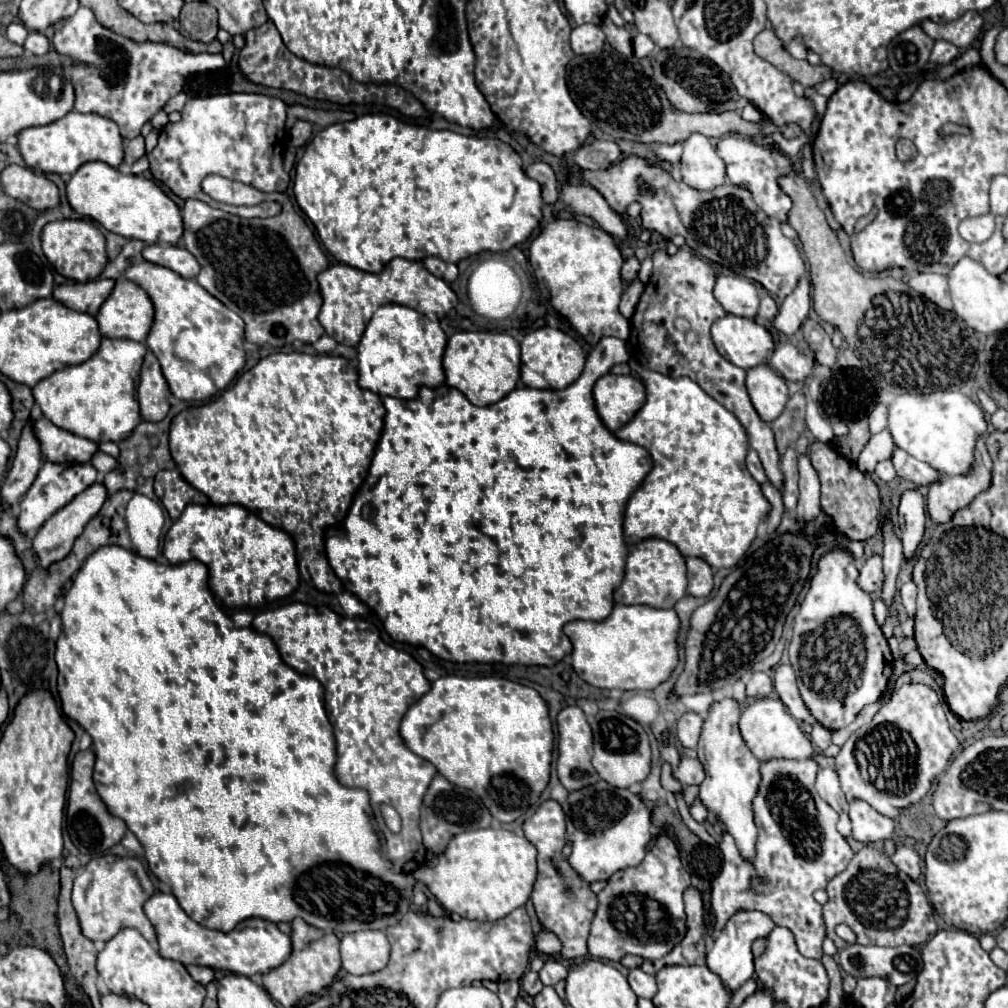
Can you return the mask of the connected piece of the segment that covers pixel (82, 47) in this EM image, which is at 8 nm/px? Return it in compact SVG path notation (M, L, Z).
M83 6L65 22L63 28L55 30L53 46L59 54L71 56L75 60L71 70L75 110L95 112L113 120L125 140L139 136L141 126L151 120L167 104L169 98L183 90L185 80L191 74L225 66L221 54L187 54L171 44L149 41L139 44L129 38L117 36L115 32L105 30L101 24L97 24L93 12Z

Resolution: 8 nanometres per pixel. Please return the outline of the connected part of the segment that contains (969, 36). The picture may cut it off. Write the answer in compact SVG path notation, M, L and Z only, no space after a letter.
M965 12L961 18L945 24L937 24L931 20L923 20L921 28L933 38L933 40L947 40L955 44L959 50L965 50L971 46L971 42L979 36L983 26L983 18L979 12Z

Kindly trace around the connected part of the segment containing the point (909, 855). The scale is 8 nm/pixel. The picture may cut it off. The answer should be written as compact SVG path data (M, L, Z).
M901 846L893 856L891 856L891 860L893 860L893 864L901 870L901 872L905 872L911 880L919 880L919 876L921 876L921 858L919 858L919 854L917 854L917 850L915 848L909 848L909 846Z

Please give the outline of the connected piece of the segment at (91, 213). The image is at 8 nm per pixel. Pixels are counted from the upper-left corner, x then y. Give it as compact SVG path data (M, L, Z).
M105 162L83 164L67 182L67 200L71 208L99 222L105 230L125 238L137 238L147 244L177 244L183 236L179 206L149 178L123 174Z

